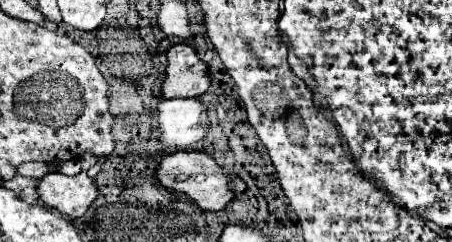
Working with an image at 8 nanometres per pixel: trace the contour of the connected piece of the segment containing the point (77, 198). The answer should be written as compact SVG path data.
M85 171L73 177L67 177L61 173L49 173L47 177L41 179L37 191L45 205L61 211L71 219L83 217L89 205L99 195L95 181L89 179Z

